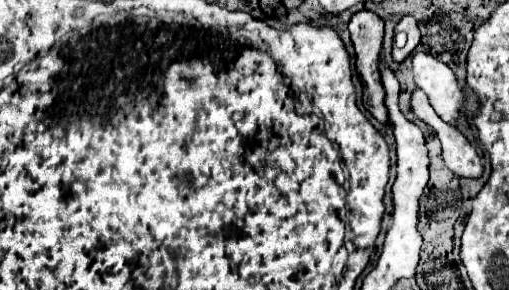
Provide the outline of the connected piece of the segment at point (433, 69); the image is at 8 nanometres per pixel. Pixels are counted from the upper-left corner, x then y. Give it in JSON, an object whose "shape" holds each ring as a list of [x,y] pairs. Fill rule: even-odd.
{"shape":[[[431,54],[413,56],[415,84],[429,96],[435,112],[449,124],[455,124],[463,108],[463,88],[459,86],[453,70]]]}

